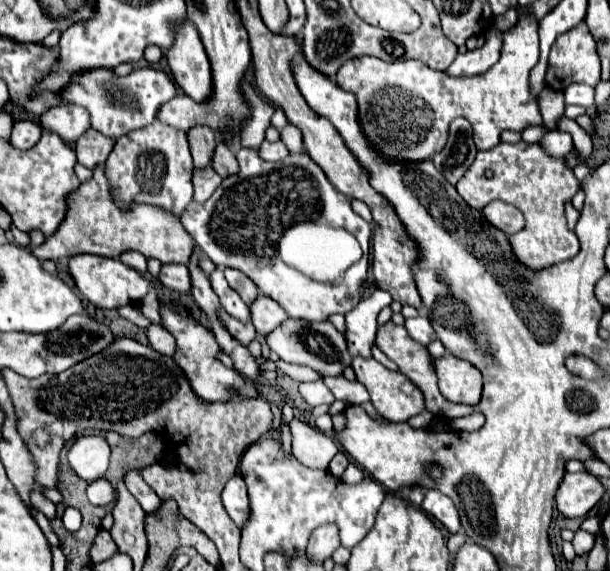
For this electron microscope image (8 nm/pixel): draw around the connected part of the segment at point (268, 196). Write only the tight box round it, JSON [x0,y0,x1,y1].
[180,149,372,323]

